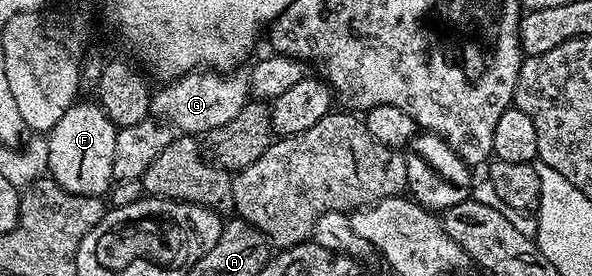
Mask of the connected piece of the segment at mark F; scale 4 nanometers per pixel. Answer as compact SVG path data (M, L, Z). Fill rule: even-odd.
M77 101L62 113L59 121L47 132L48 169L47 174L62 189L79 195L109 194L114 180L114 141L118 128L106 117L99 102L83 103Z

